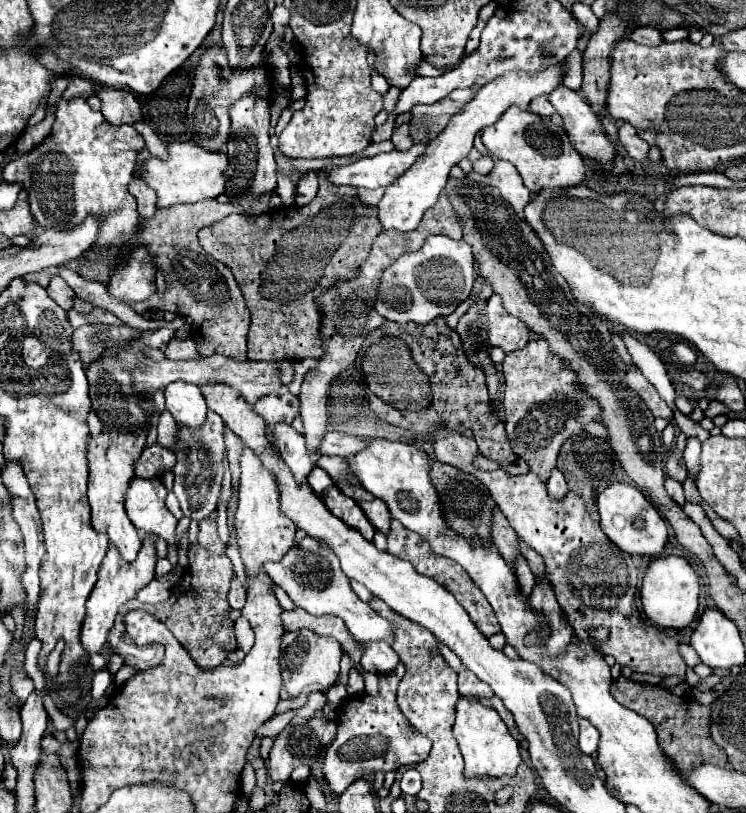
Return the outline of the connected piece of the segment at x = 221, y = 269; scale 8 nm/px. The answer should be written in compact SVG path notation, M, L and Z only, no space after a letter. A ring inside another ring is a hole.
M204 200L196 204L178 204L174 208L156 208L152 218L139 221L142 246L150 252L150 262L166 276L166 290L154 292L144 304L134 304L136 314L148 310L164 310L192 318L190 336L196 342L200 356L224 354L234 360L246 360L246 334L250 328L250 312L244 304L240 288L232 276L232 270L212 256L208 256L198 244L198 230L212 226L226 214L242 212L234 204L222 204L218 200Z

